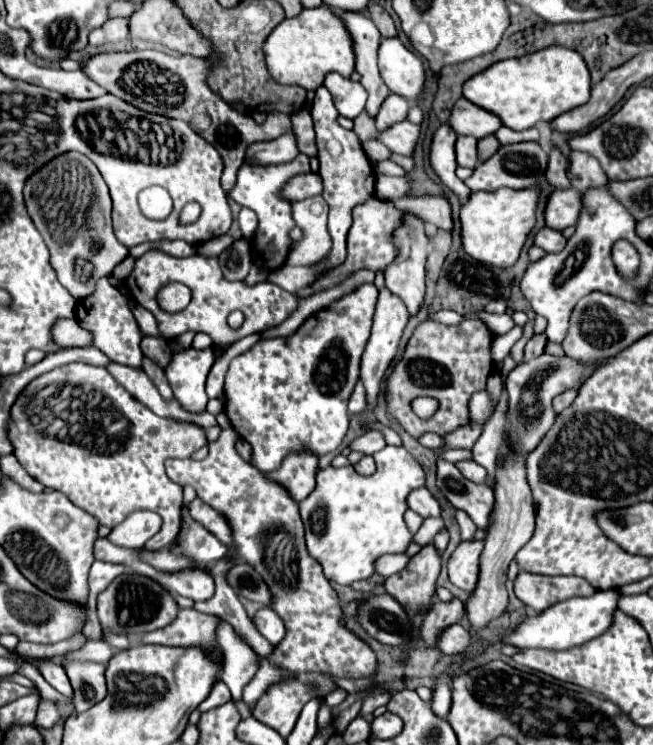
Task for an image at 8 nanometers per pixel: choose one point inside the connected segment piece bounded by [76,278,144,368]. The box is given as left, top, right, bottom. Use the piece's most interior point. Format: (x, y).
(107, 314)

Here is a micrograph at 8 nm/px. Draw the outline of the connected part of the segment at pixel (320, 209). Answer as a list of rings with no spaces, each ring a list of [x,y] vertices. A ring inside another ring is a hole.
[[[312,196],[292,204],[292,218],[302,230],[302,240],[294,242],[286,262],[292,266],[308,266],[320,262],[332,248],[332,238],[326,230],[328,206],[322,196]]]

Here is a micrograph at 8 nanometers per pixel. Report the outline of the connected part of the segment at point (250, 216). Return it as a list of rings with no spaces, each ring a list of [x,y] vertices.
[[[242,208],[242,210],[240,210],[238,222],[240,222],[240,230],[242,230],[242,234],[244,234],[246,240],[250,240],[250,238],[254,236],[254,232],[256,232],[256,228],[258,228],[256,220],[258,220],[258,218],[256,218],[256,214],[254,214],[252,210],[248,210],[248,208]]]

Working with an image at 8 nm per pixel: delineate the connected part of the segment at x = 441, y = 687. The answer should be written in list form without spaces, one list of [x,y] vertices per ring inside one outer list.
[[[436,676],[436,690],[434,690],[434,698],[432,698],[432,710],[434,714],[438,714],[440,718],[446,718],[446,714],[450,712],[450,686],[448,686],[448,676]]]

